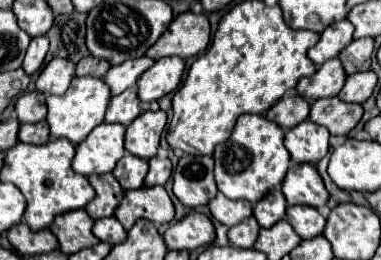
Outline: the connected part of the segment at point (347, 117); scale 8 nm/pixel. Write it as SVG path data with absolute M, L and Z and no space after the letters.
M324 98L314 100L310 110L310 120L328 128L330 134L348 134L354 130L354 126L362 118L362 106L360 104L348 104L340 98Z

